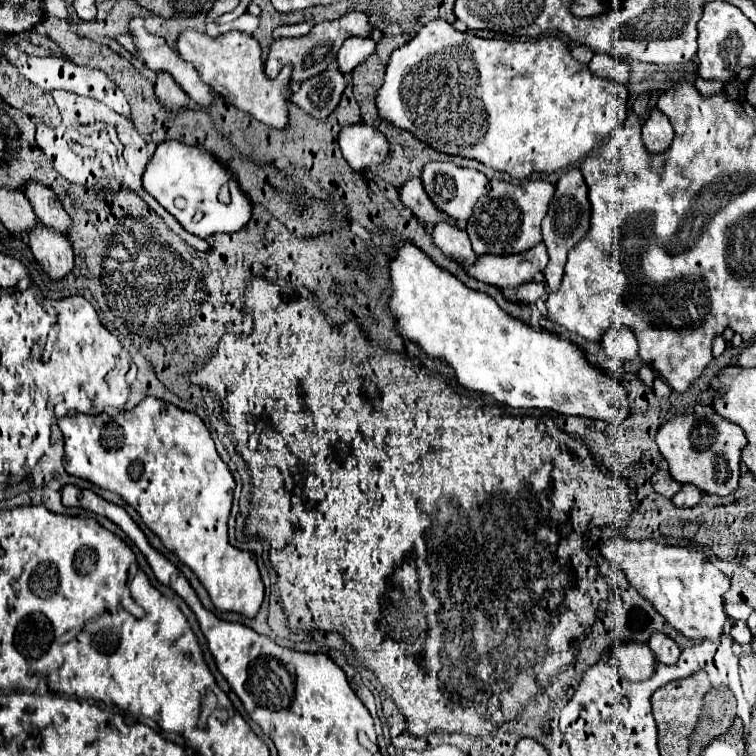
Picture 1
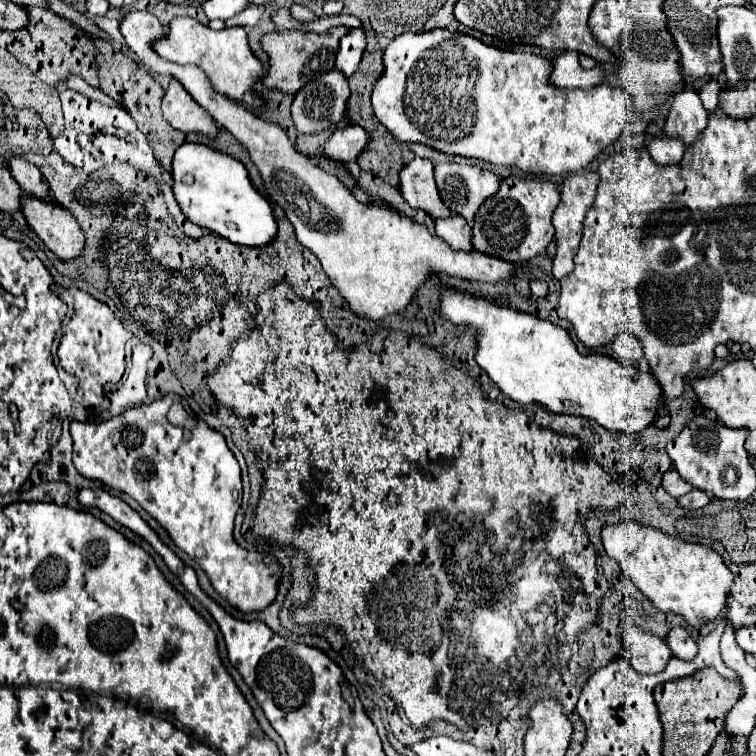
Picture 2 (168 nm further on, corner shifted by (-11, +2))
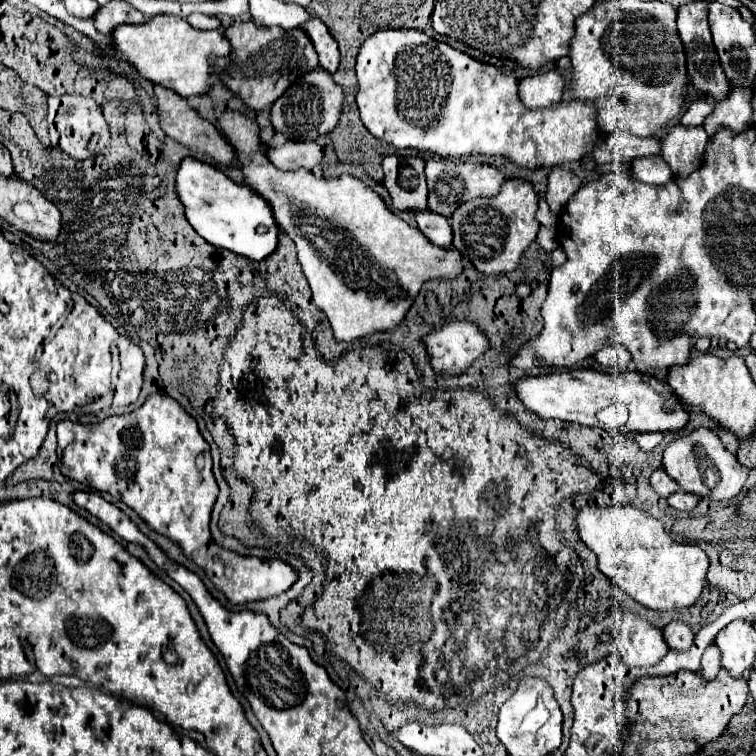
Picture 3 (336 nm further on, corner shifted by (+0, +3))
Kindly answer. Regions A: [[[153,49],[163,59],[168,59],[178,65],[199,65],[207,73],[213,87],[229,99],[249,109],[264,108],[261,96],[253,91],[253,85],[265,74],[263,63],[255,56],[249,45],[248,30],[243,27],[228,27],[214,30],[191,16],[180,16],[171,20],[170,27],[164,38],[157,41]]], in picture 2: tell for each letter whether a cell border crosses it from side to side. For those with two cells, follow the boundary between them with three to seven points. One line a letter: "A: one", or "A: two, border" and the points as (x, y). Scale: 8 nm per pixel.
A: one

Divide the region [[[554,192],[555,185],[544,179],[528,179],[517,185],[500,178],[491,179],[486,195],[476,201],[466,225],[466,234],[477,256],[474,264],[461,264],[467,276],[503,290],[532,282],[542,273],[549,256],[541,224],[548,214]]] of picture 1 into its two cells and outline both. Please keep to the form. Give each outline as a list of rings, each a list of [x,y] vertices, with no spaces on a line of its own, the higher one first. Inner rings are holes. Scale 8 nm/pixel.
[[[500,178],[491,179],[486,195],[476,201],[465,230],[476,256],[524,253],[543,242],[541,224],[554,192],[555,185],[544,179],[528,179],[517,185]]]
[[[545,242],[524,253],[514,255],[477,256],[474,264],[461,264],[465,273],[486,285],[498,289],[514,289],[523,283],[532,282],[548,265],[549,256]]]

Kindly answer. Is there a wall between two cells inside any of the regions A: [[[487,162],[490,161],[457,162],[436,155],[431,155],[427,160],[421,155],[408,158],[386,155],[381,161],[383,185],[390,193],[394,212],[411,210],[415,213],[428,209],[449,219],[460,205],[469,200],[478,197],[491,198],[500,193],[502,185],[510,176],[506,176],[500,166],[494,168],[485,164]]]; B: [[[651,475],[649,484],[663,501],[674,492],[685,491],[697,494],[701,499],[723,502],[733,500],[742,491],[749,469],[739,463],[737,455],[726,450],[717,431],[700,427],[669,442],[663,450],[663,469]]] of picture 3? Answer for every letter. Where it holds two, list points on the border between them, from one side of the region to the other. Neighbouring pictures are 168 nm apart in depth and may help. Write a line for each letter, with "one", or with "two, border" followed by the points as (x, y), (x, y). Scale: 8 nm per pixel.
A: two, border (425, 160), (424, 177), (426, 180), (426, 205), (428, 208)
B: two, border (663, 469), (679, 485), (681, 490)

